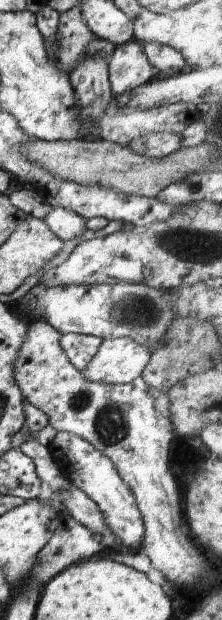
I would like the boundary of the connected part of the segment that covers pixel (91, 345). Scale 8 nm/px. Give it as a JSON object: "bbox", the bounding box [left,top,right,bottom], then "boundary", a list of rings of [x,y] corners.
{"bbox":[60,333,101,371],"boundary":[[[62,333],[60,338],[62,349],[67,353],[71,364],[80,371],[95,356],[101,341],[101,337],[78,335],[77,333]]]}

